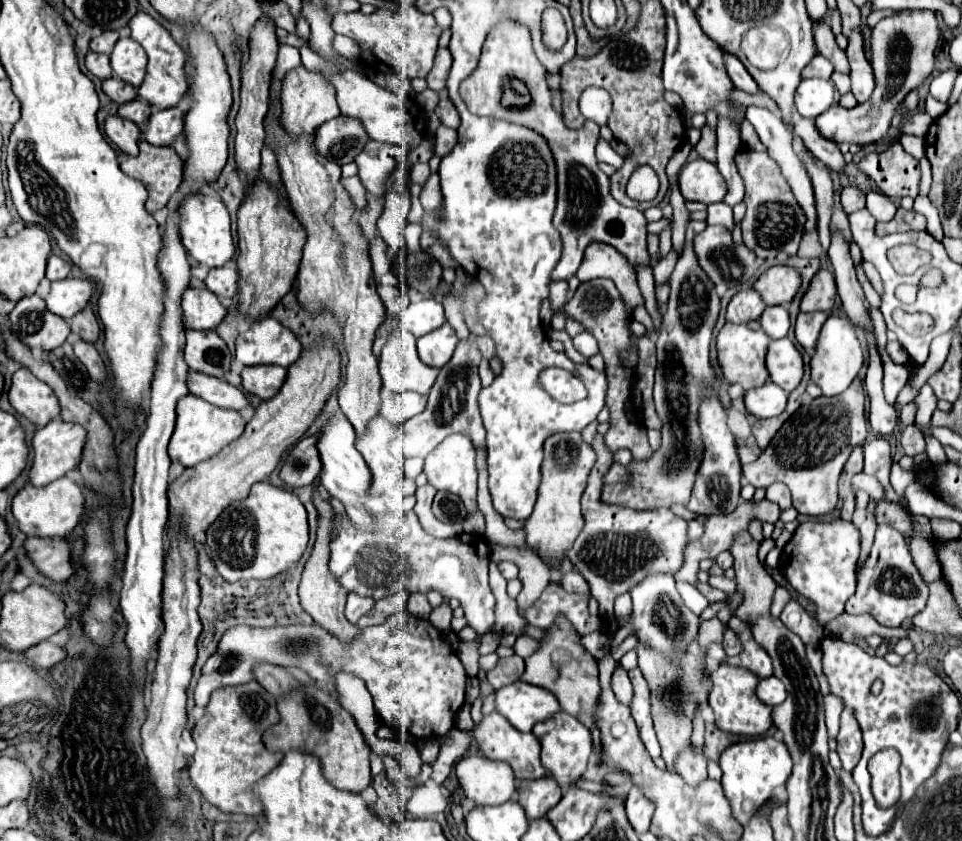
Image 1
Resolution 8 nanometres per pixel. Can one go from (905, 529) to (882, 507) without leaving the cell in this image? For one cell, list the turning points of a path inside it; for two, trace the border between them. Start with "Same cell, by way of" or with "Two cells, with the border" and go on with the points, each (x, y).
Same cell, by way of (890, 509)

